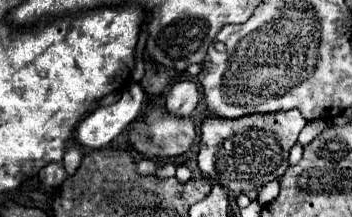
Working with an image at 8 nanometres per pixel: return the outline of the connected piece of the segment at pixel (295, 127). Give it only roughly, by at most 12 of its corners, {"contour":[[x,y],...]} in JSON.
{"contour":[[297,109],[205,117],[197,163],[233,193],[287,169]]}

